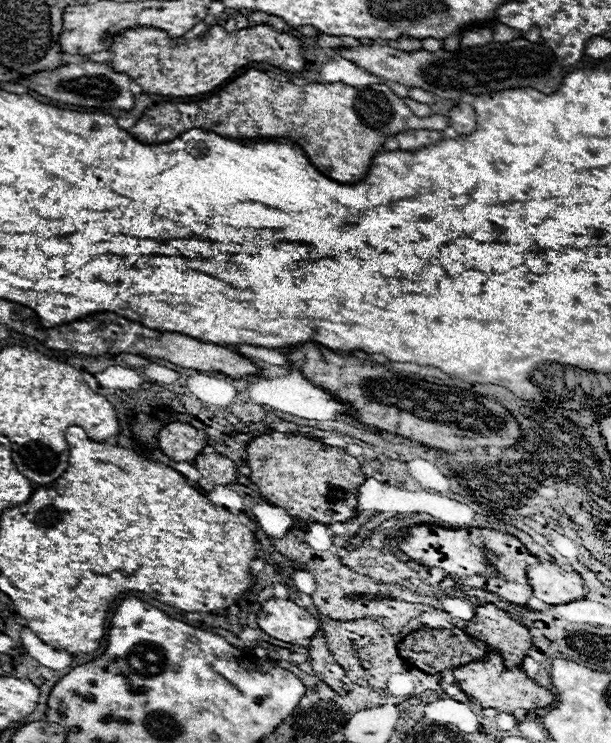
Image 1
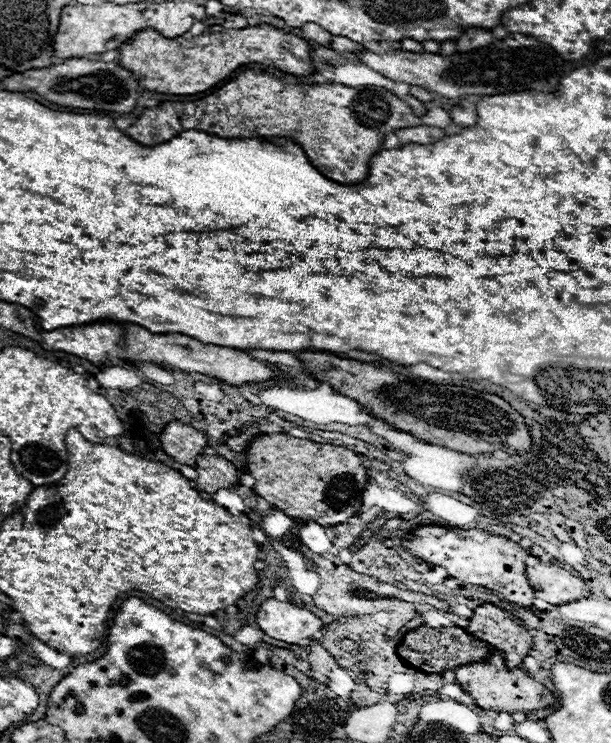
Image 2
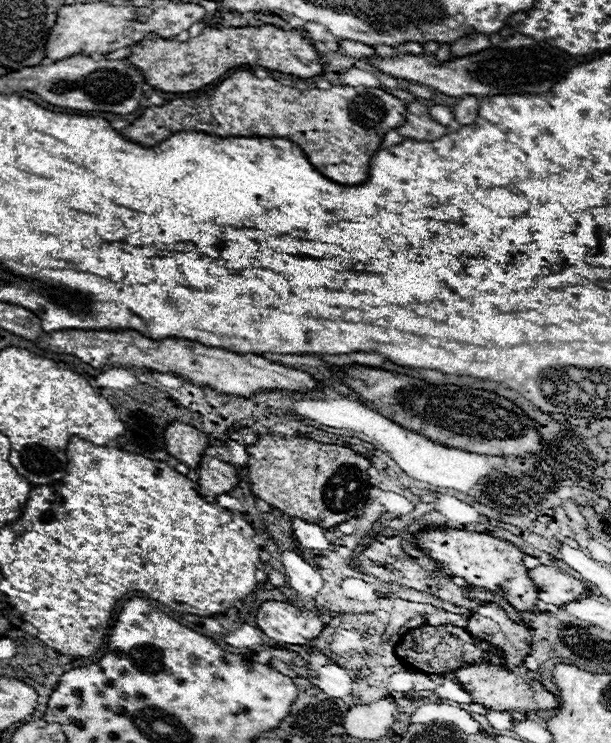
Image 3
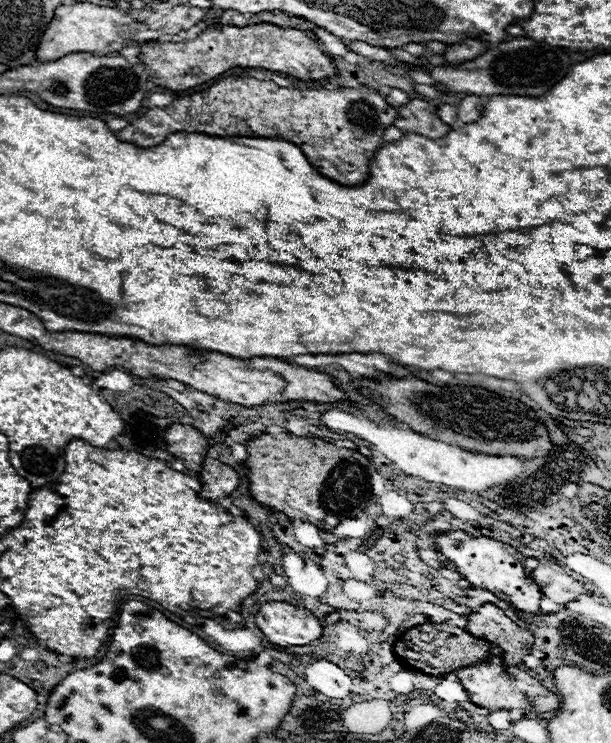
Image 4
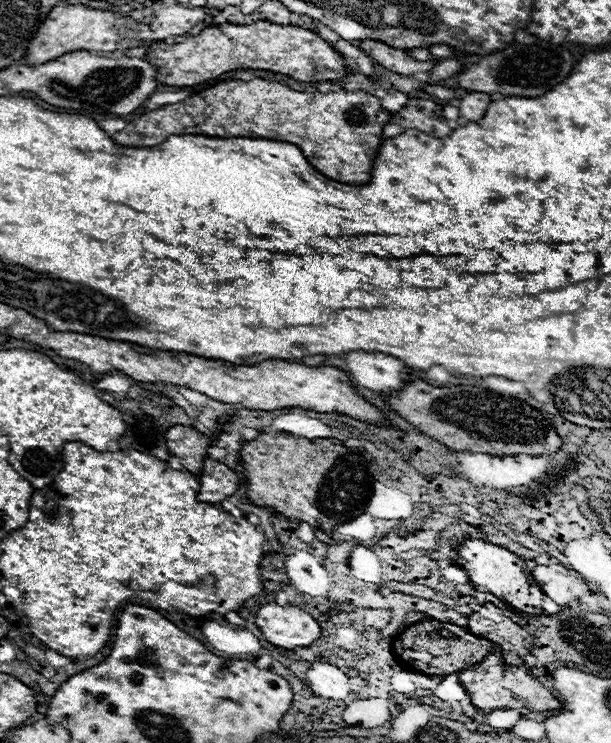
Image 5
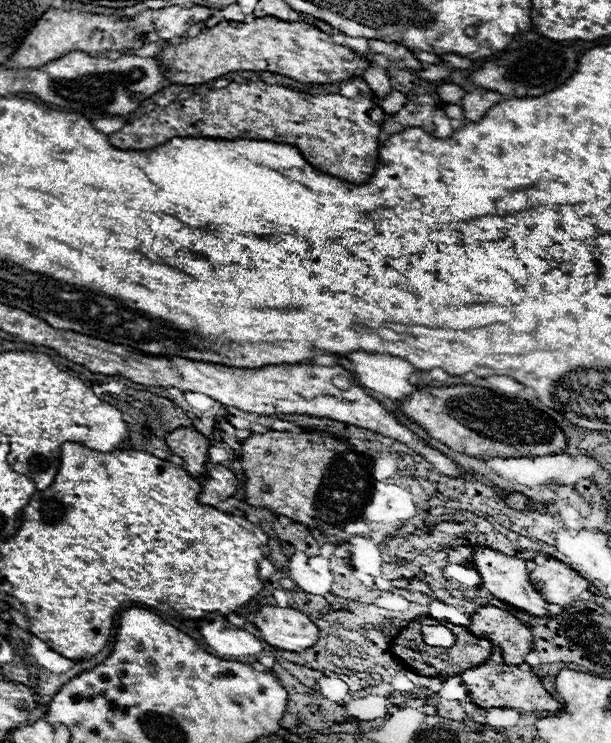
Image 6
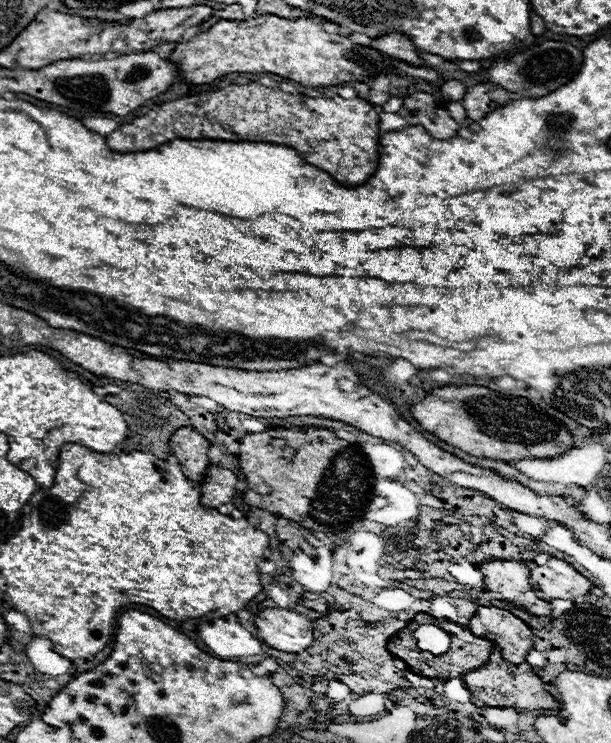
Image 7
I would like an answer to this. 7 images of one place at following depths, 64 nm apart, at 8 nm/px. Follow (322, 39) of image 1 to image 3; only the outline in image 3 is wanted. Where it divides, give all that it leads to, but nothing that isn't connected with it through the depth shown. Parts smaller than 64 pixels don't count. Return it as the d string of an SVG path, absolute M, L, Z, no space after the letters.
M338 40L338 44L340 44L340 50L342 50L344 54L352 56L352 58L368 58L368 56L374 56L374 54L376 54L370 46L366 46L366 44L356 44L356 42L352 42L352 40Z

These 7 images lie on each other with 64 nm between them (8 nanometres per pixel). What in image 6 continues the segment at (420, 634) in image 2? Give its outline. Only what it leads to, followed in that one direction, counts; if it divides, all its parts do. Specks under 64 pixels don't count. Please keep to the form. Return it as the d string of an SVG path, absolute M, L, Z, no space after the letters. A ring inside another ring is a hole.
M416 618L412 620L406 628L402 628L392 644L390 644L390 650L402 660L406 662L416 674L422 674L422 676L438 676L438 678L446 678L446 676L458 676L462 674L464 670L468 668L474 668L478 666L480 662L484 662L490 652L492 652L492 642L488 640L482 640L482 638L476 638L472 632L466 630L466 626L456 626L456 624L450 624L446 620L434 620L434 618ZM422 626L446 626L454 636L454 644L450 648L430 648L428 644L424 644L422 640Z

